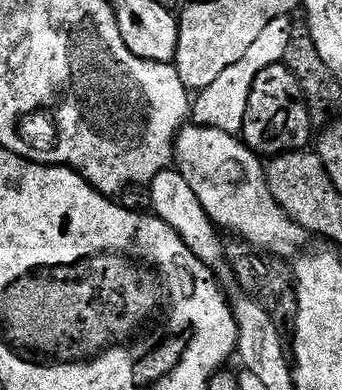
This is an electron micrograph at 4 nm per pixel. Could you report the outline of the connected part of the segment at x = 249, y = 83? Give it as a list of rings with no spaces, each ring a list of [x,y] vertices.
[[[283,19],[270,22],[270,26],[266,26],[266,30],[258,34],[256,41],[250,45],[250,50],[246,50],[246,54],[242,54],[242,58],[238,58],[234,66],[222,70],[222,74],[218,74],[218,79],[210,82],[210,86],[195,93],[190,104],[190,116],[195,123],[201,128],[213,128],[233,134],[243,133],[246,106],[250,102],[250,90],[254,86],[254,78],[258,78],[258,74],[266,70],[266,66],[281,63],[287,57],[288,44],[292,40],[293,33],[288,32],[284,24],[287,23]]]

